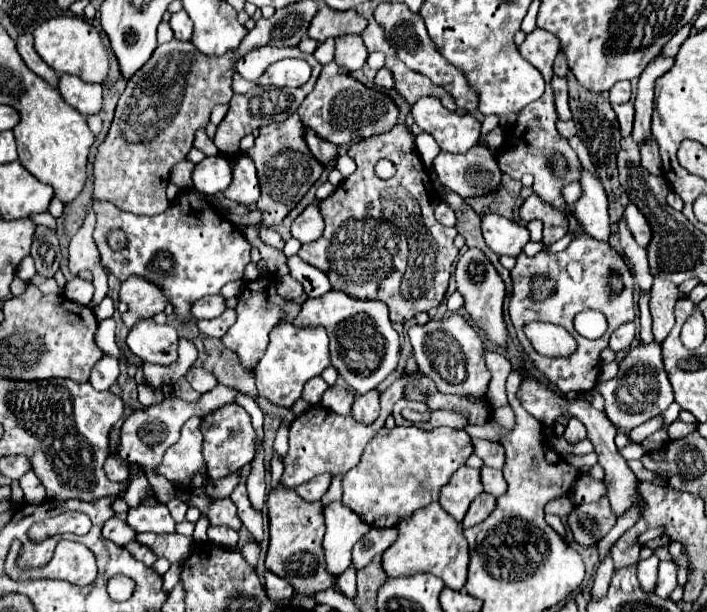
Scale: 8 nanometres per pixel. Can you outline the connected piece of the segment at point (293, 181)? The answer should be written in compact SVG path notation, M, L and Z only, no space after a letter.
M298 114L288 116L288 120L284 122L272 122L260 128L256 144L248 152L248 156L254 160L258 170L258 180L262 188L258 208L262 210L262 224L268 228L278 226L286 218L286 214L302 200L302 196L320 178L324 170L320 168L320 162L310 154L304 142L304 128Z

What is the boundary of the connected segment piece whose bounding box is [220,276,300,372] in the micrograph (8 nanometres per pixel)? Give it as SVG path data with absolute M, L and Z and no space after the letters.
M260 276L258 280L248 282L244 292L238 296L238 306L236 306L238 318L220 340L228 350L232 350L238 356L242 368L252 372L254 366L260 362L260 358L266 352L268 334L272 332L272 328L276 328L276 324L280 324L280 320L294 322L298 312L300 312L298 302L286 300L276 292L276 278L274 276Z

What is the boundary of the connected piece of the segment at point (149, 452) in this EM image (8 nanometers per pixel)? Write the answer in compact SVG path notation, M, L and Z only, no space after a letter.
M218 384L216 388L212 388L212 392L202 394L198 402L186 402L186 400L180 400L178 396L170 396L170 398L164 398L160 404L152 404L152 406L148 406L148 408L138 408L138 410L134 410L134 412L124 420L124 424L122 424L122 428L120 428L120 440L118 440L118 446L116 446L116 456L120 456L120 458L126 460L126 462L136 462L136 464L144 466L144 470L146 470L148 476L150 476L148 480L150 480L150 484L152 484L152 488L154 488L154 492L156 492L156 498L166 504L168 500L172 500L172 498L176 496L176 490L174 490L174 486L172 486L164 476L154 474L154 470L156 470L156 466L160 464L160 460L162 460L166 448L172 446L172 444L178 440L180 428L182 428L182 424L184 424L188 418L192 418L192 416L202 418L202 416L206 416L208 412L214 412L216 408L222 408L224 404L234 404L238 394L240 394L238 390Z

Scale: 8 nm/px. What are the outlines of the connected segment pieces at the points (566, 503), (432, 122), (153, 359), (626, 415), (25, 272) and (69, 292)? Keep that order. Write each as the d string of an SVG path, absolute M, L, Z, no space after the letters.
M564 496L564 498L556 498L556 500L550 500L548 504L546 504L546 512L548 514L558 514L562 520L570 514L570 510L572 510L572 502L568 500L568 496Z
M424 96L412 106L414 122L434 136L444 152L464 154L480 140L480 122L474 116L458 116L442 106L440 98Z
M138 320L128 332L126 344L130 350L150 364L172 364L178 350L178 334L170 324L156 324L154 320Z
M652 340L650 344L638 344L630 348L630 352L620 360L618 374L612 380L598 382L598 392L606 400L606 416L622 432L630 432L652 416L662 414L674 402L674 396L662 364L660 344Z
M26 256L26 258L18 264L18 268L16 268L16 276L18 276L20 280L30 280L34 274L36 274L36 270L34 270L34 260L32 260L32 256Z
M75 277L73 280L65 284L64 297L76 302L77 304L87 306L94 293L92 282L86 281L80 277Z

